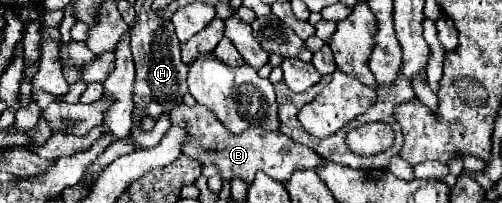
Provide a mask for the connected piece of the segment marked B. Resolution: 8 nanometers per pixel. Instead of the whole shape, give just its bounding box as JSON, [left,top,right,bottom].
[171,105,323,183]

